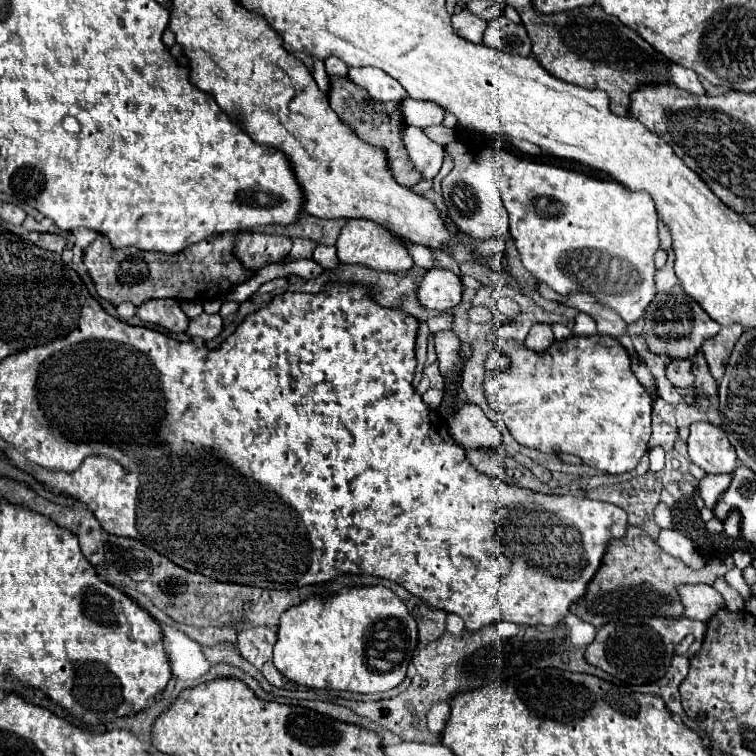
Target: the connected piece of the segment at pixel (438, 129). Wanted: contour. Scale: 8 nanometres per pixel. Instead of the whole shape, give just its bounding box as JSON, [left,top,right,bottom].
[424,125,455,146]

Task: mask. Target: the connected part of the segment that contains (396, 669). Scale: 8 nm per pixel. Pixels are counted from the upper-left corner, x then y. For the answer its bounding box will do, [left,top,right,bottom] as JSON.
[273,588,415,694]

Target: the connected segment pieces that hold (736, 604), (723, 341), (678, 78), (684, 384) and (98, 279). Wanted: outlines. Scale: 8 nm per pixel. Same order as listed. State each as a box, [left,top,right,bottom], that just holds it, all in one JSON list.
[[713,576,745,612],[703,326,743,380],[667,64,705,94],[667,360,693,388],[83,234,251,304]]

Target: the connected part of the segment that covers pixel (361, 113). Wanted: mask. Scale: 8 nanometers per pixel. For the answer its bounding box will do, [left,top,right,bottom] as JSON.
[329,76,423,186]

